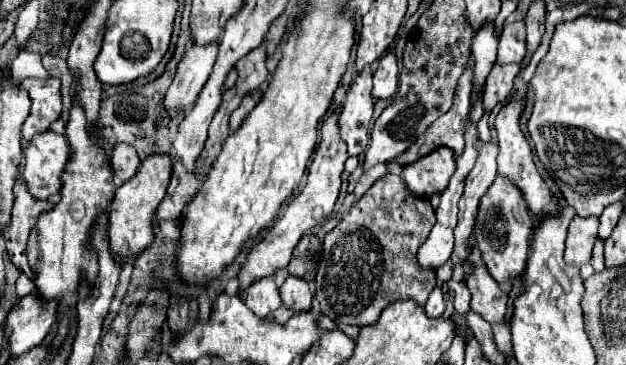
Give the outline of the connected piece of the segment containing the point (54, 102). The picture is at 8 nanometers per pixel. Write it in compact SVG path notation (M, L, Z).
M57 77L51 79L25 79L21 83L31 95L31 113L23 123L23 137L31 141L33 135L47 131L53 121L61 115L61 81Z

